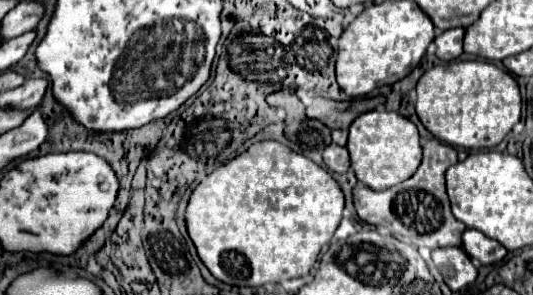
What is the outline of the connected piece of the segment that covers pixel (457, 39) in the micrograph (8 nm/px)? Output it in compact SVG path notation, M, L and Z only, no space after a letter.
M447 29L435 37L437 57L443 61L453 61L463 53L463 37L465 29Z

